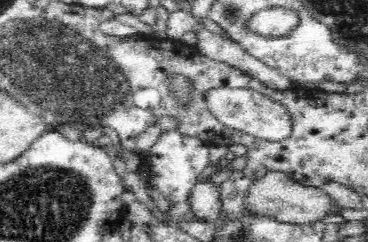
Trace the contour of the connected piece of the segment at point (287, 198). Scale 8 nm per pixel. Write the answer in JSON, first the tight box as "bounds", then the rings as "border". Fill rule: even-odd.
{"bounds":[243,171,343,224],"border":[[[267,171],[262,177],[255,179],[248,189],[248,195],[244,197],[243,207],[252,215],[276,216],[282,222],[294,224],[320,223],[326,215],[340,214],[343,208],[322,187],[295,182],[281,171]]]}

